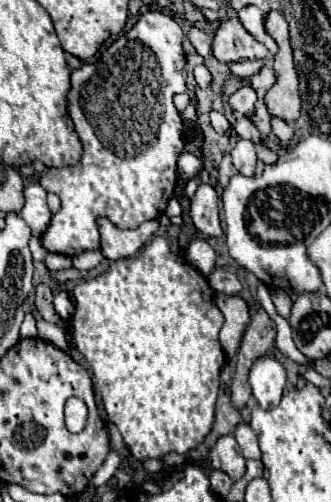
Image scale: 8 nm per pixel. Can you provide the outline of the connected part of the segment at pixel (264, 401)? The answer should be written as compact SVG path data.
M273 355L259 357L249 373L249 383L253 389L253 397L263 409L271 409L279 403L279 397L285 389L285 367L283 363Z

